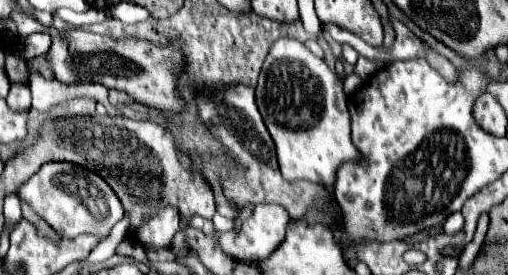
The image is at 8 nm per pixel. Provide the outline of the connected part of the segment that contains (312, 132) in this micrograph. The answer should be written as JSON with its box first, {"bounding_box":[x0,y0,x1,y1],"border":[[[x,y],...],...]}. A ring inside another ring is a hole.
{"bounding_box":[256,38,364,186],"border":[[[280,38],[270,48],[264,66],[258,76],[256,84],[256,104],[260,108],[260,114],[264,118],[264,124],[276,144],[278,164],[282,170],[282,176],[290,182],[294,180],[310,180],[316,184],[334,186],[336,172],[340,164],[352,162],[352,160],[364,160],[360,150],[352,144],[350,138],[350,112],[348,112],[348,96],[344,94],[342,80],[336,72],[332,72],[326,62],[318,56],[314,56],[300,40]]]}

